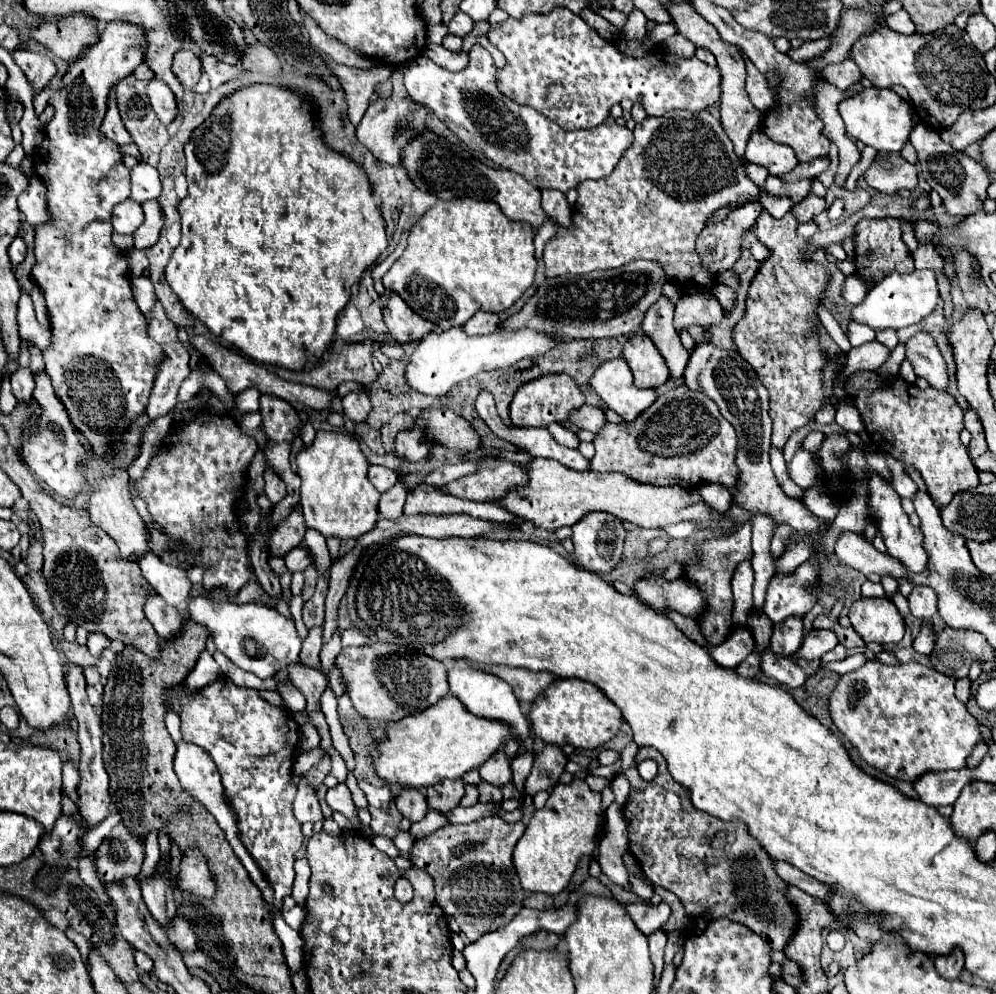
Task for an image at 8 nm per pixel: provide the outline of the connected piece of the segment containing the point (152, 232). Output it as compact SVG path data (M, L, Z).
M145 201L143 211L145 211L145 221L133 233L135 249L153 247L161 235L161 227L163 227L163 211L161 211L161 205L157 201Z

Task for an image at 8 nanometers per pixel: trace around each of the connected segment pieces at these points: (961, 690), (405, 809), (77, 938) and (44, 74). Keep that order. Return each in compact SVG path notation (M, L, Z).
M965 677L965 679L959 679L957 681L957 687L955 687L955 695L959 701L967 703L969 697L971 697L971 681Z
M403 789L397 795L397 809L405 819L409 819L411 823L417 823L427 813L425 795L421 793L421 789Z
M67 929L67 937L77 945L77 949L83 953L83 961L87 963L87 967L89 967L89 953L91 953L91 943L85 939L85 937L81 937L79 933L75 933L73 929Z
M15 49L11 55L13 55L15 63L23 69L27 81L31 83L33 95L39 95L45 87L49 87L51 79L57 73L51 59L47 59L41 53L33 53L29 49Z

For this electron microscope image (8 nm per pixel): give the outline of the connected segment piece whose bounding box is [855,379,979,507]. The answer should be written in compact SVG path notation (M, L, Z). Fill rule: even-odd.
M891 379L887 381L887 387L879 391L859 391L855 405L861 409L863 423L873 445L919 469L935 507L945 507L957 491L969 491L979 485L977 469L969 459L967 447L959 441L963 411L949 393L933 389L919 391L903 379ZM869 417L877 417L877 421L867 421Z

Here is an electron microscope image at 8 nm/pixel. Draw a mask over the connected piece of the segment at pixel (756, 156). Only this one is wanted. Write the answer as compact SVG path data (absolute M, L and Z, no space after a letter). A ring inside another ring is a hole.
M755 131L747 143L745 159L765 167L771 175L785 175L793 171L799 163L795 153L787 145L779 145L771 141L763 131Z

